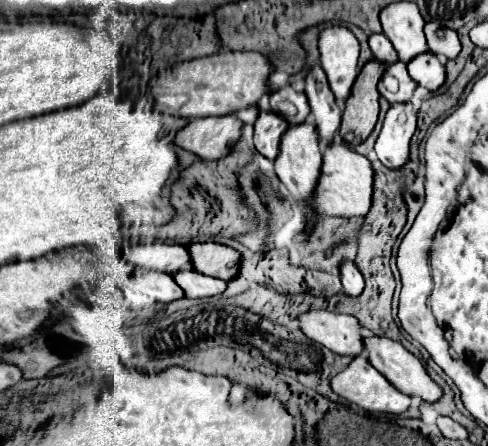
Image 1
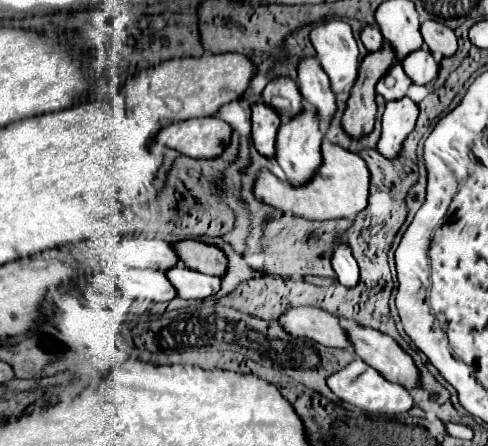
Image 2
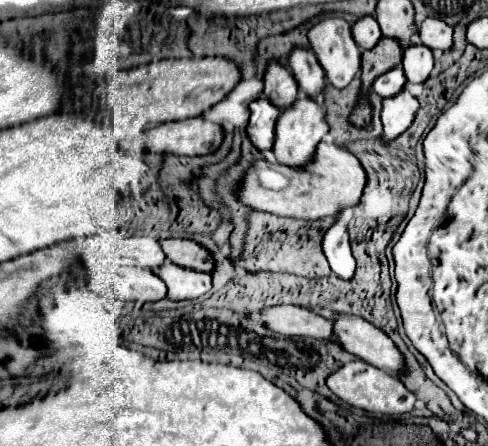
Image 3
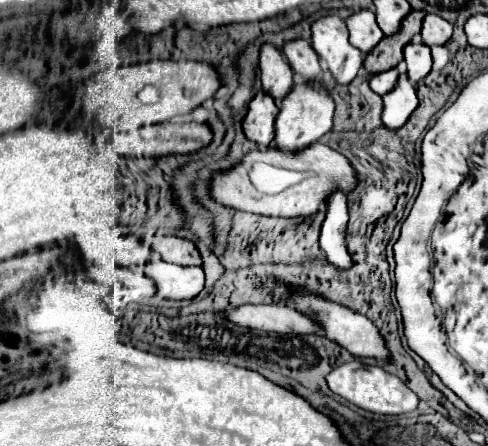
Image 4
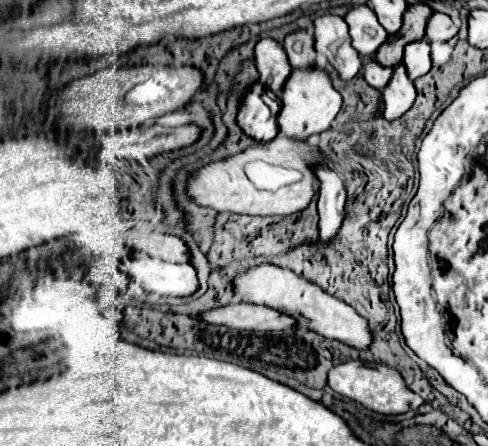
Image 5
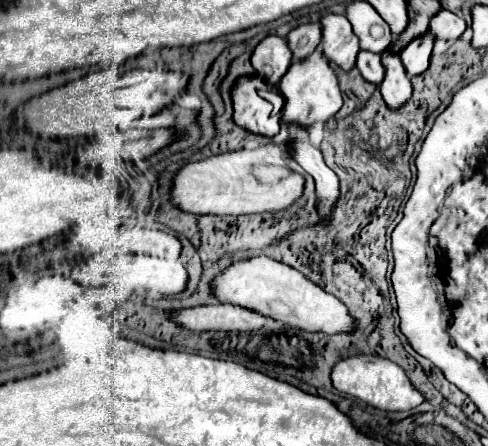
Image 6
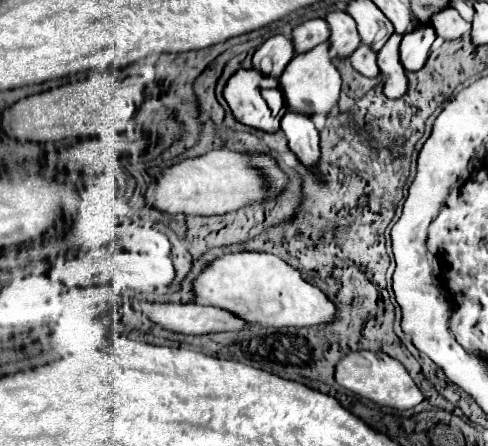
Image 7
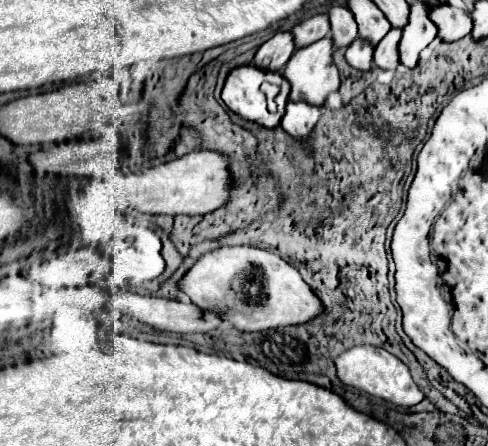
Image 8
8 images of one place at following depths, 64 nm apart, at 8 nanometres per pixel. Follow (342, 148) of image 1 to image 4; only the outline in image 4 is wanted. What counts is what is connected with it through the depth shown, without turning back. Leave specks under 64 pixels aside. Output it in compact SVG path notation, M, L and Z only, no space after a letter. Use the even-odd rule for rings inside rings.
M318 140L302 152L286 154L276 148L254 150L244 156L244 160L232 170L218 174L212 180L212 196L216 202L264 216L314 216L316 212L326 212L328 194L344 192L350 196L358 186L358 174L350 160Z

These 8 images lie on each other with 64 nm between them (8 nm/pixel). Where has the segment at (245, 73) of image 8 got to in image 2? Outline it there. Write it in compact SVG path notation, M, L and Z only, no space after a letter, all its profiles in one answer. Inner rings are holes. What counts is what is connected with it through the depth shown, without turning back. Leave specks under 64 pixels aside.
M264 102L252 106L252 142L266 158L274 158L276 154L276 132L280 124L280 116L272 106Z

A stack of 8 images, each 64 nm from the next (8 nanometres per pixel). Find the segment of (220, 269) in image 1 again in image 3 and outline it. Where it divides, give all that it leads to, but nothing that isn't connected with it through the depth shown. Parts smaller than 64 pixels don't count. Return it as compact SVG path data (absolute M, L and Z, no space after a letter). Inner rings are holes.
M190 240L190 244L180 244L180 248L174 250L174 256L166 256L166 258L170 262L178 264L178 266L192 268L192 270L198 270L198 272L212 274L214 268L216 268L210 250L206 250L204 246L200 246L194 240Z

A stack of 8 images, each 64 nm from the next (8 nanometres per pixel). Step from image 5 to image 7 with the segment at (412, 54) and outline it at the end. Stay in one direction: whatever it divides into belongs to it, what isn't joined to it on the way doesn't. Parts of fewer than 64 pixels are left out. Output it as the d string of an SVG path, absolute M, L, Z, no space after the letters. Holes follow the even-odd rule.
M414 26L412 30L408 30L402 38L400 44L400 62L408 72L418 72L420 68L424 68L426 60L428 60L428 52L432 42L436 40L434 28L428 26Z

